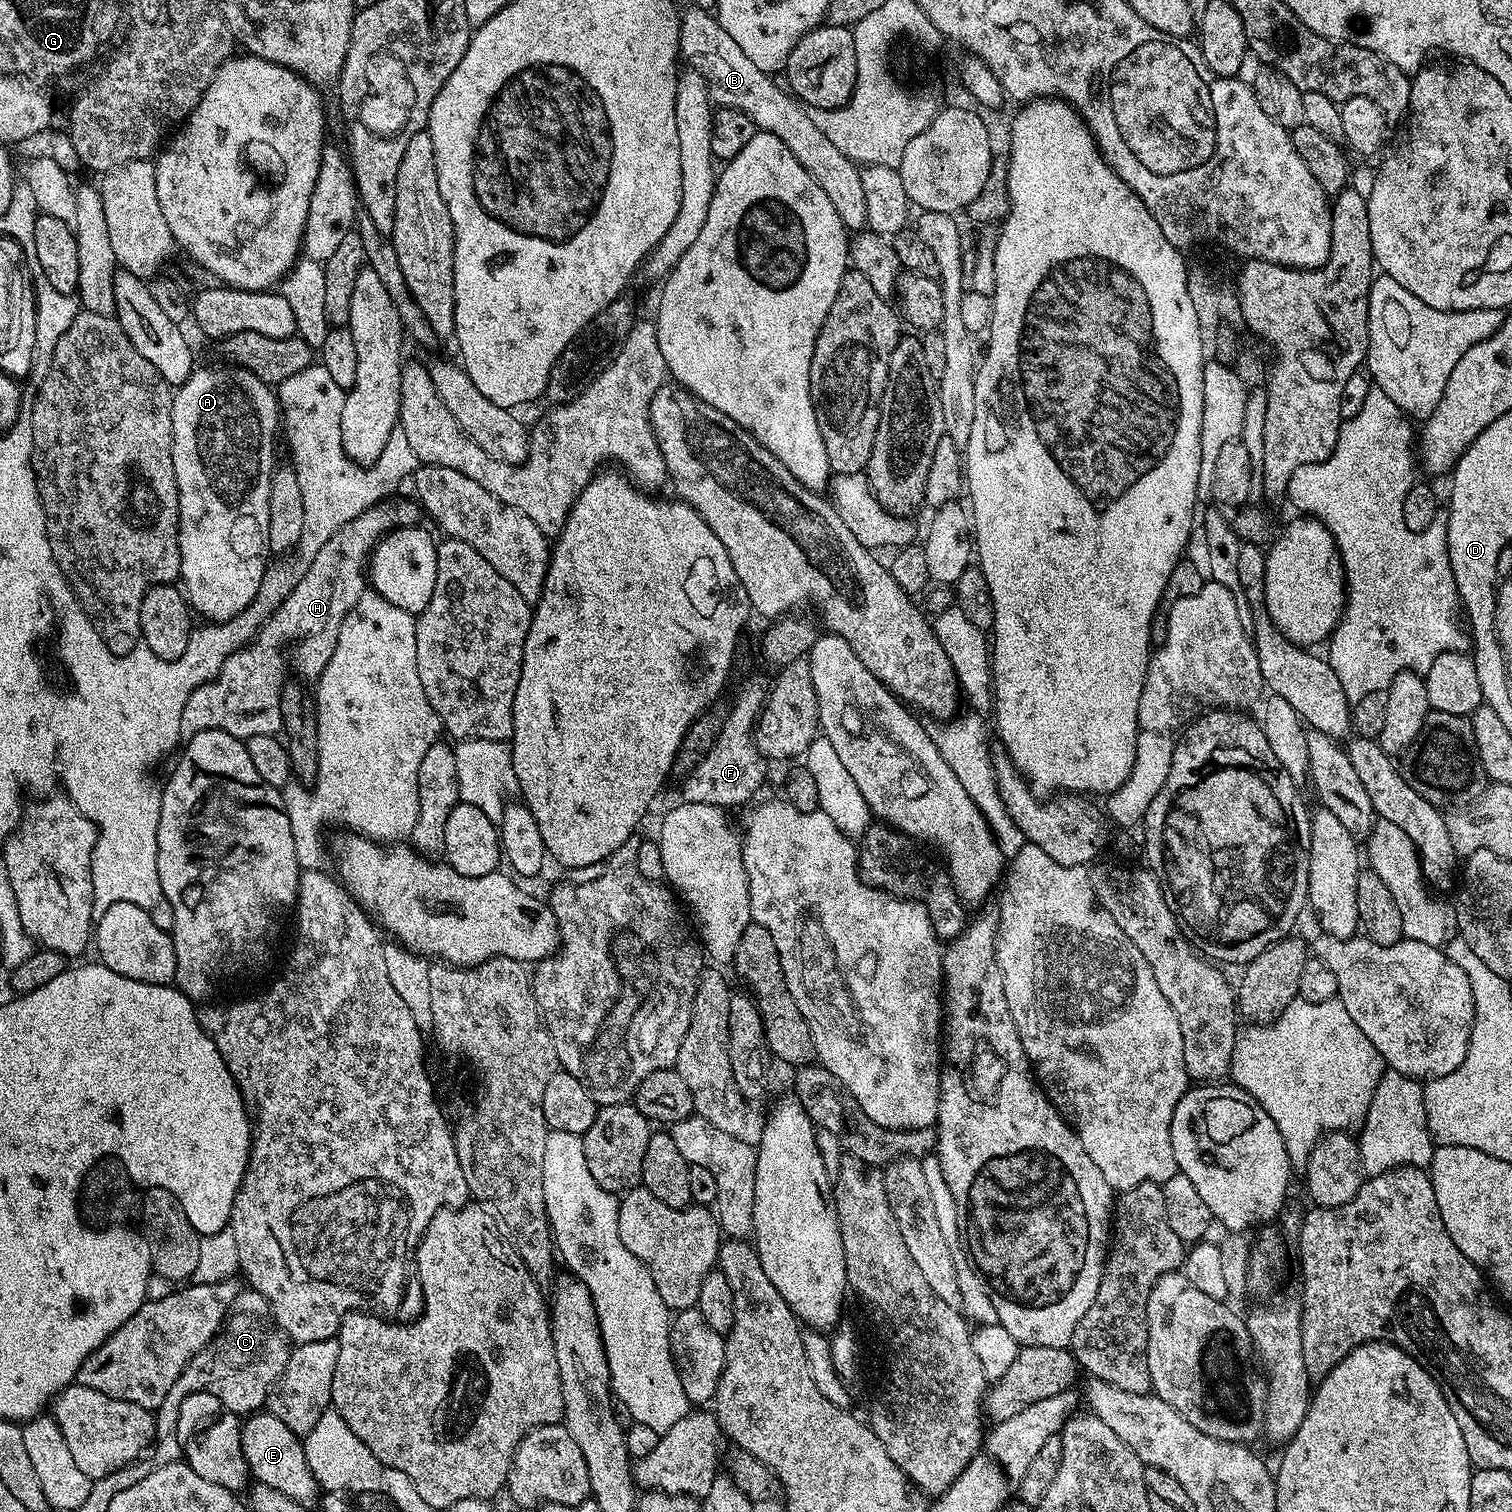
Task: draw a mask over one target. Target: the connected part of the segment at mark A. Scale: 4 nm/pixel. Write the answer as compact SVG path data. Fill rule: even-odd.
M235 366L223 367L224 368L197 367L192 375L188 377L188 380L175 389L172 398L172 465L174 466L176 485L178 486L178 514L180 515L180 580L182 581L182 591L190 605L191 611L195 613L197 617L205 616L203 619L208 622L223 622L230 618L234 618L242 610L246 610L246 606L250 606L254 594L258 594L258 590L262 586L264 570L269 567L270 564L270 553L268 550L268 535L270 534L270 482L272 481L273 472L275 472L278 467L278 461L276 461L276 432L278 436L278 429L282 424L280 402L277 393L274 391L273 385L262 382L262 378L258 378L254 373L245 368L238 368Z

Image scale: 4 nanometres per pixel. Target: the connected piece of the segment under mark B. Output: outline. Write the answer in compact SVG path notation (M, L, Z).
M695 6L689 7L689 9L689 12L683 13L680 22L680 56L683 63L685 60L684 64L689 69L697 71L708 83L712 104L721 108L742 110L754 121L759 131L777 136L790 150L790 154L794 154L794 158L798 158L798 162L806 170L806 174L810 174L810 178L814 178L814 182L818 182L818 186L825 191L844 227L850 232L863 231L867 227L868 214L859 165L842 153L838 146L835 146L834 142L823 134L822 130L818 130L818 126L814 126L814 122L810 122L809 109L797 100L791 91L785 90L783 87L780 89L772 81L775 79L769 73L758 70L758 66L754 66L754 62L750 62L750 58L746 58L745 52L738 46L738 42L734 42L734 38L730 38L730 34L726 34L726 30L722 30L720 21L709 9Z

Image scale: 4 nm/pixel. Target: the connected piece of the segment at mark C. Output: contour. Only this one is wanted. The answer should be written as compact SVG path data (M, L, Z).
M242 1290L238 1294L238 1298L234 1298L234 1302L224 1318L224 1325L217 1332L216 1337L198 1354L194 1354L190 1358L190 1362L182 1370L178 1382L174 1382L174 1386L170 1386L170 1394L166 1394L162 1406L155 1409L156 1439L150 1452L150 1456L156 1459L154 1461L155 1467L161 1468L167 1464L178 1464L184 1460L184 1444L178 1438L178 1414L186 1397L195 1392L209 1392L217 1396L221 1404L234 1413L255 1413L267 1405L268 1395L272 1393L277 1378L286 1370L289 1351L290 1341L276 1327L276 1320L272 1317L272 1311L266 1298L262 1298L262 1294L251 1290Z

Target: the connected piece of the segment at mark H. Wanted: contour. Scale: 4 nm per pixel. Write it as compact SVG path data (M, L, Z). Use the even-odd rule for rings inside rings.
M415 499L388 503L376 504L358 514L358 518L346 522L346 526L314 554L314 562L310 562L298 586L294 586L276 613L264 621L255 640L230 654L215 678L198 686L194 694L186 698L180 723L185 737L202 730L222 730L246 742L258 734L275 736L281 731L282 690L290 676L288 651L292 643L296 643L292 648L292 660L301 672L299 675L308 682L319 680L330 654L334 654L334 646L338 646L338 634L342 622L346 622L346 614L354 610L366 590L366 573L376 543L393 528L413 527L419 521L416 519L422 516L422 509Z

